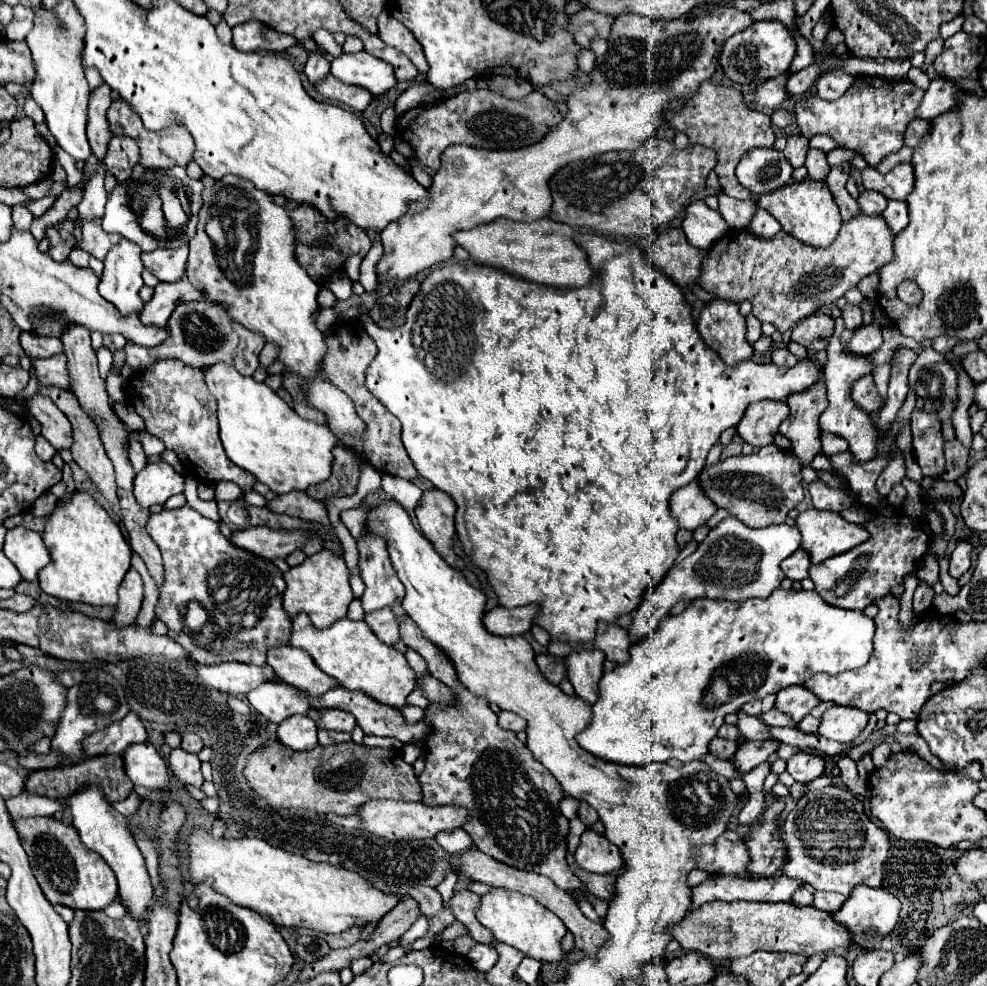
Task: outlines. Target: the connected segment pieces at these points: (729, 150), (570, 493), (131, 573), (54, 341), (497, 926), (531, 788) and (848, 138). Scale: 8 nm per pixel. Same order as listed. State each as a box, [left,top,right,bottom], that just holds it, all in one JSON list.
[[669,81,775,199],[359,229,821,643],[113,567,145,627],[19,333,63,359],[475,887,567,963],[391,603,581,891],[795,79,923,167]]

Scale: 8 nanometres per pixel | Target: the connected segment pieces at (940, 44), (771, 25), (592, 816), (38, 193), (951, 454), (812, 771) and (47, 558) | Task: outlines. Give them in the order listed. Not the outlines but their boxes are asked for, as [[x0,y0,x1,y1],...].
[[921,38,944,72],[721,21,795,83],[579,801,599,829],[21,177,63,199],[941,441,969,481],[787,753,825,783],[3,527,51,581]]

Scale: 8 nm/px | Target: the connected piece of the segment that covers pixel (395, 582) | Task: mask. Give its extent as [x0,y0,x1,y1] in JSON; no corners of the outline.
[357,533,405,613]

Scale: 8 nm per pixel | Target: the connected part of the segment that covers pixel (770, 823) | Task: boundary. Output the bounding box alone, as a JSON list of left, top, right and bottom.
[745,801,785,877]

